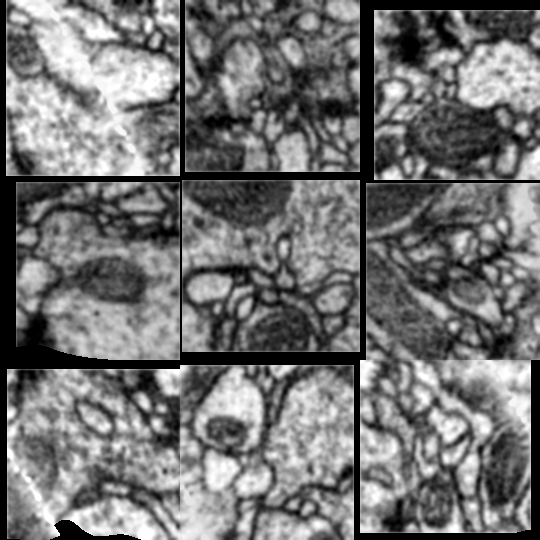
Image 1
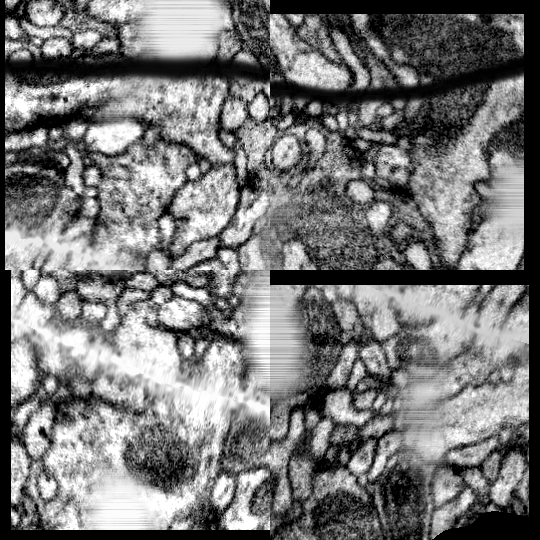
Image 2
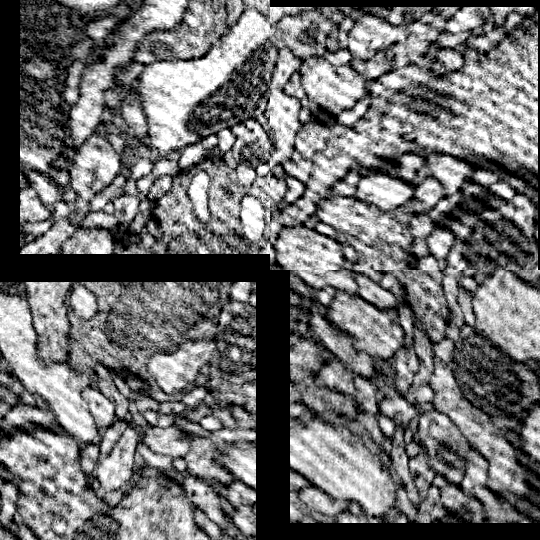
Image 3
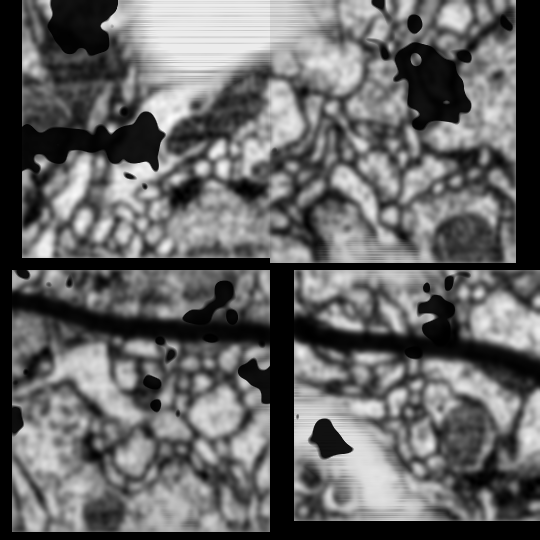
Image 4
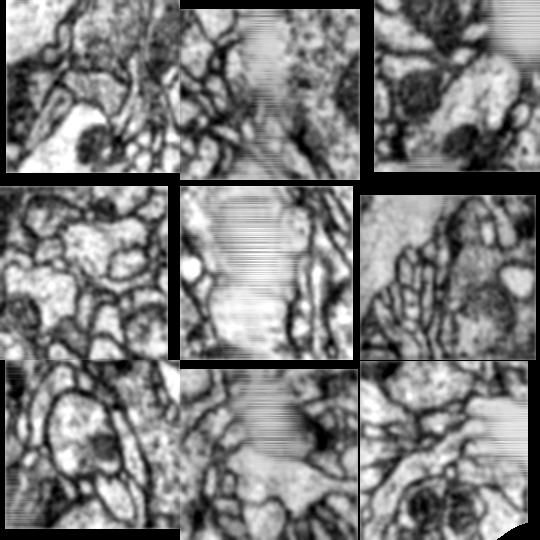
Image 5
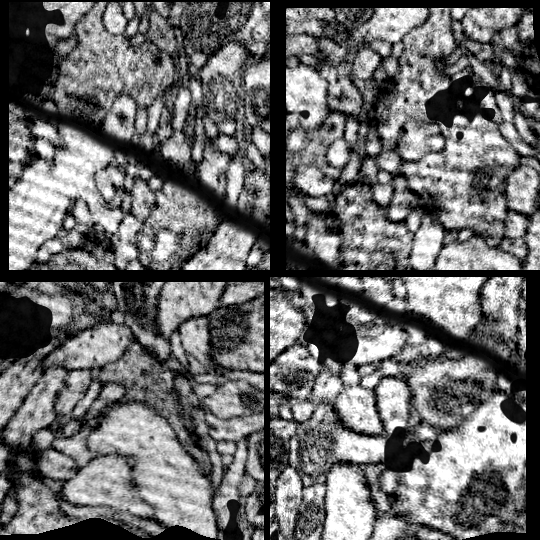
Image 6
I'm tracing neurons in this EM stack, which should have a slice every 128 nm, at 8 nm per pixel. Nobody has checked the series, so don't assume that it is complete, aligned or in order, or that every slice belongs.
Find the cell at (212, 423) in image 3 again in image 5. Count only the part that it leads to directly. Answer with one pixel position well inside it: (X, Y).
(366, 400)

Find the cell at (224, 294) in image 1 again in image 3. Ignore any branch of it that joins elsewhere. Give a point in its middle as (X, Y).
(389, 192)

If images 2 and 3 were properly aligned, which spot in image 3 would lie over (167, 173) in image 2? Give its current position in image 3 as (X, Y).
(347, 224)

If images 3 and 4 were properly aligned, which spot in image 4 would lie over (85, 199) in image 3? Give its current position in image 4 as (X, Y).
(82, 219)

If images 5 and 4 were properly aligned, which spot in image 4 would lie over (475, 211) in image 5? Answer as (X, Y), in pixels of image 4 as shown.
(202, 192)

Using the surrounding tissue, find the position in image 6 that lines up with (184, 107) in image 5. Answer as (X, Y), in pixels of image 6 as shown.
(421, 75)

